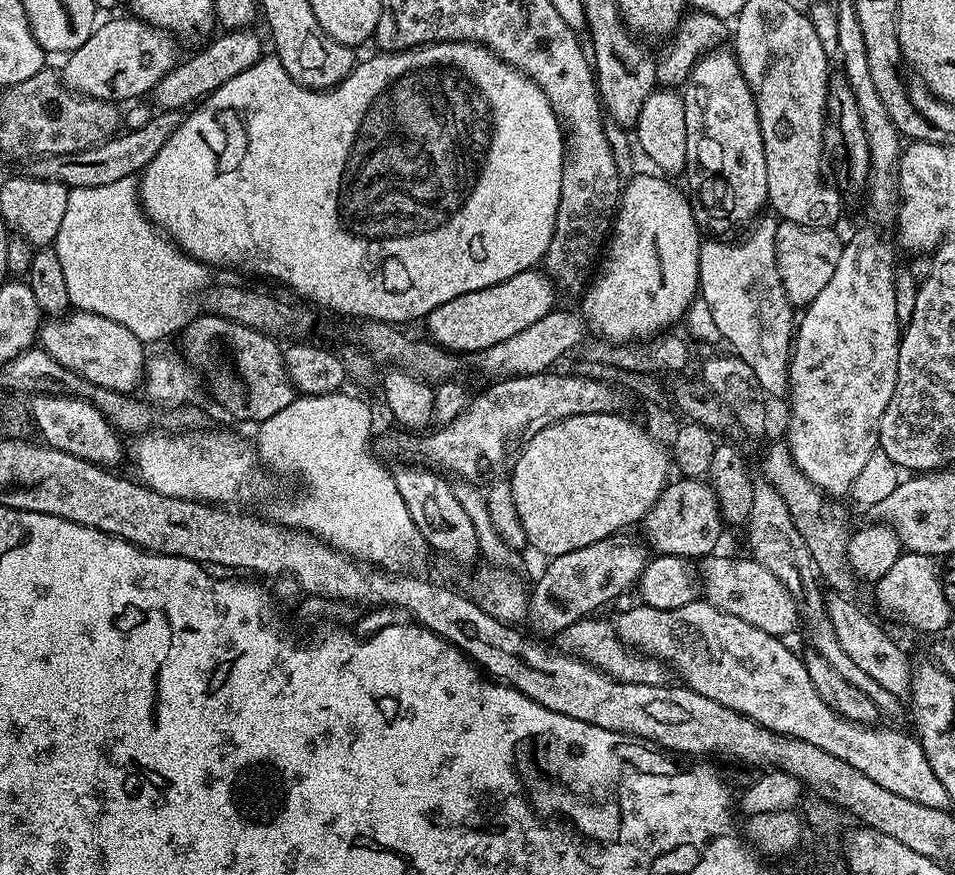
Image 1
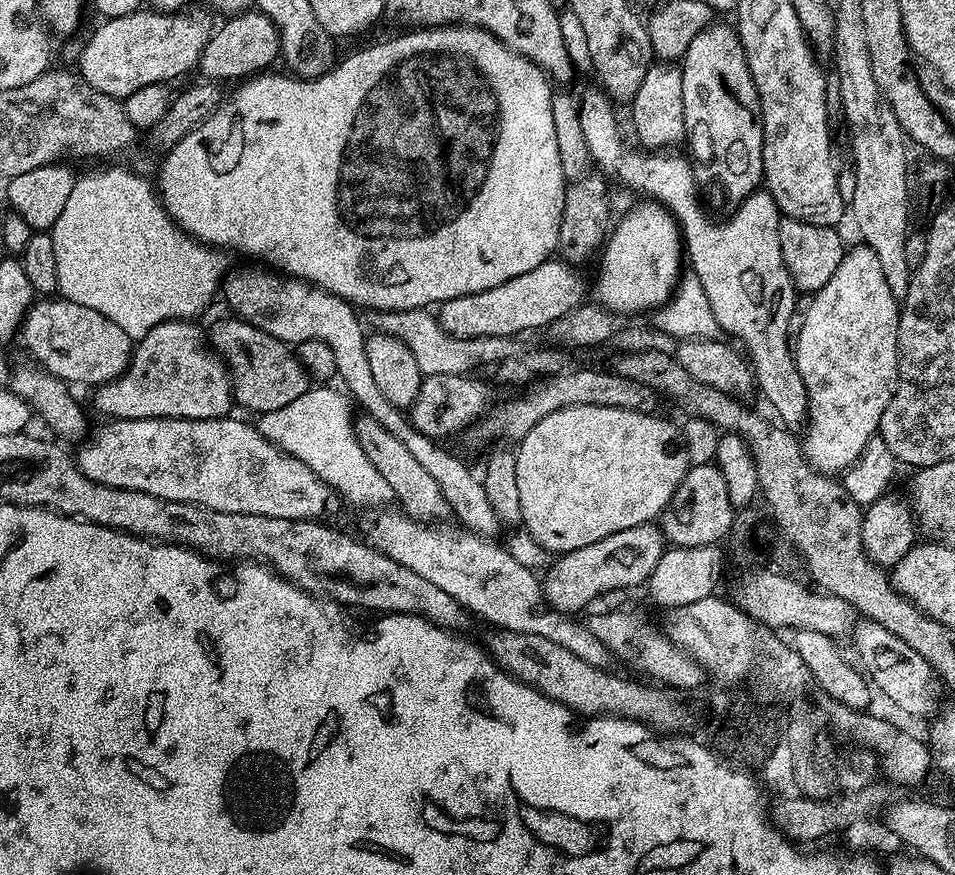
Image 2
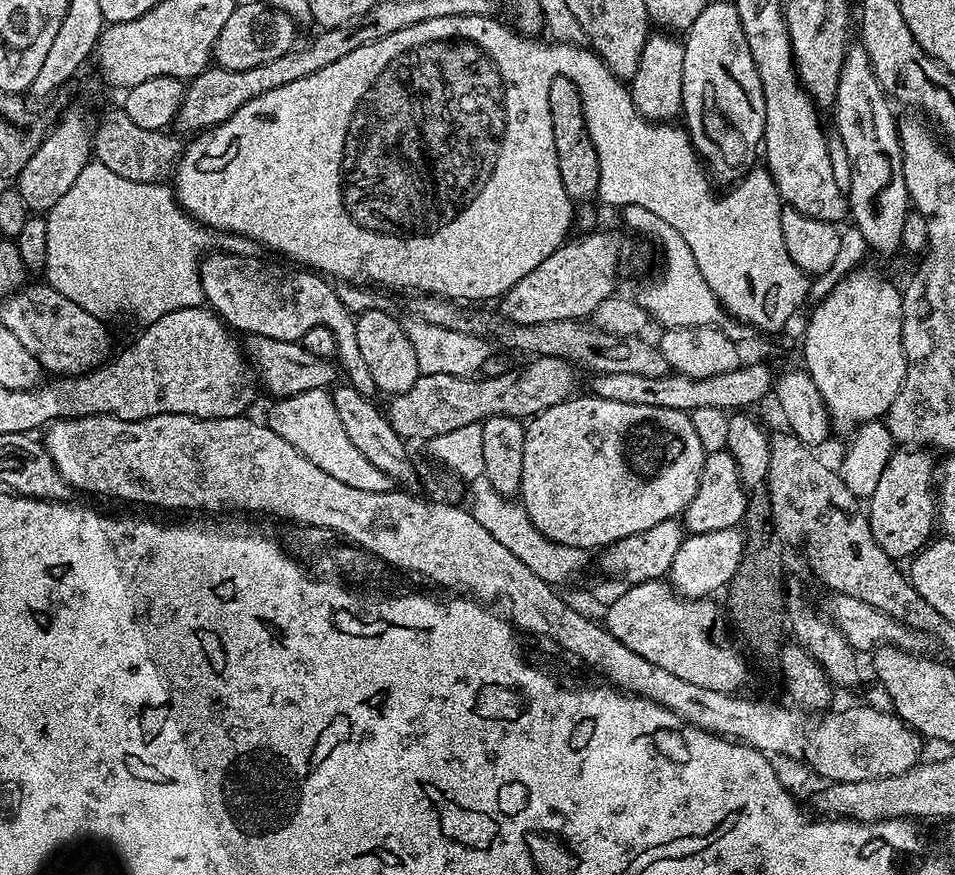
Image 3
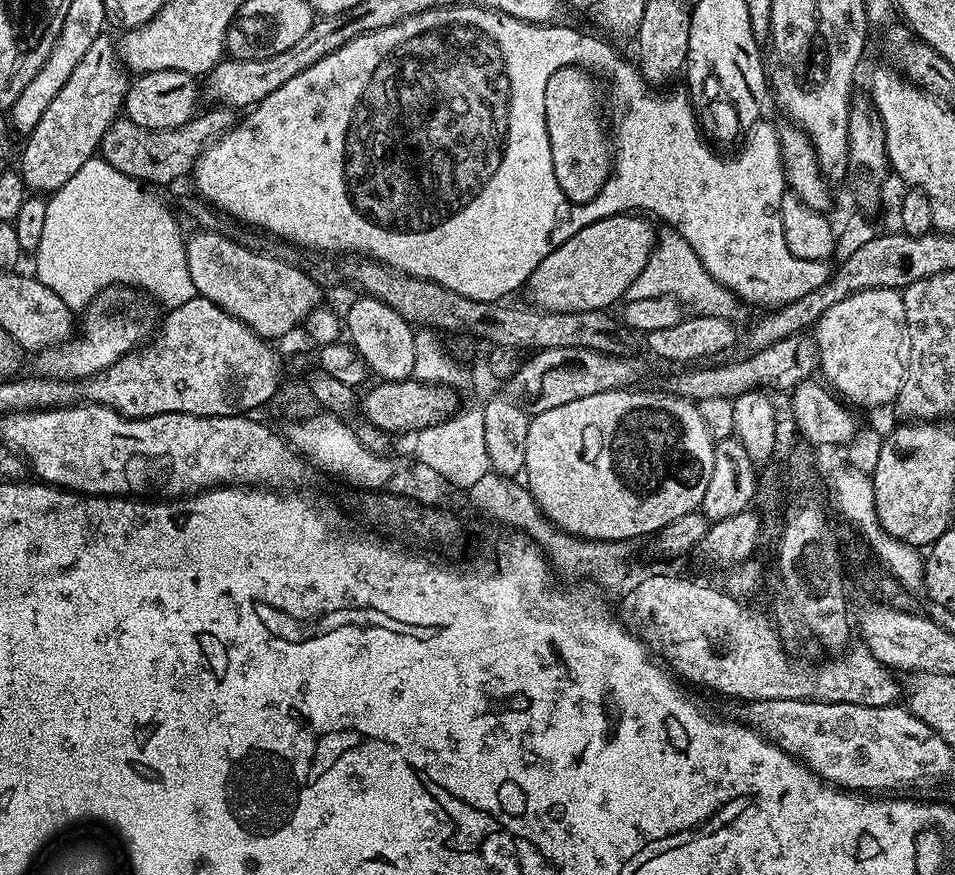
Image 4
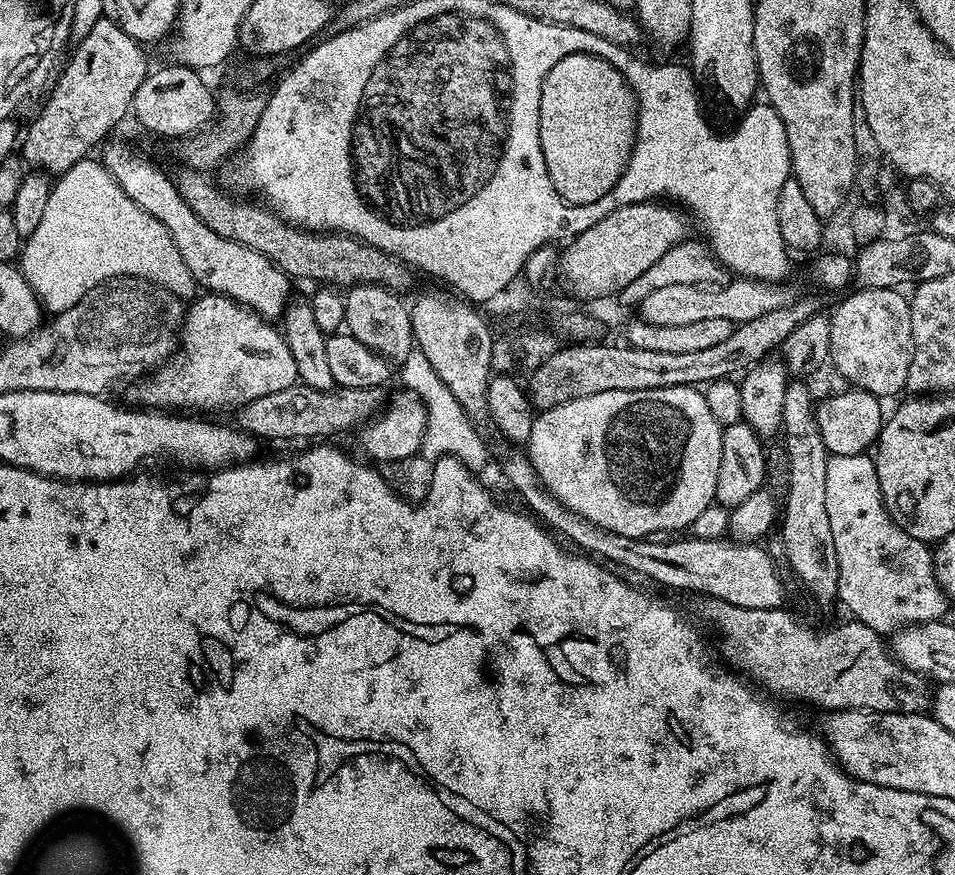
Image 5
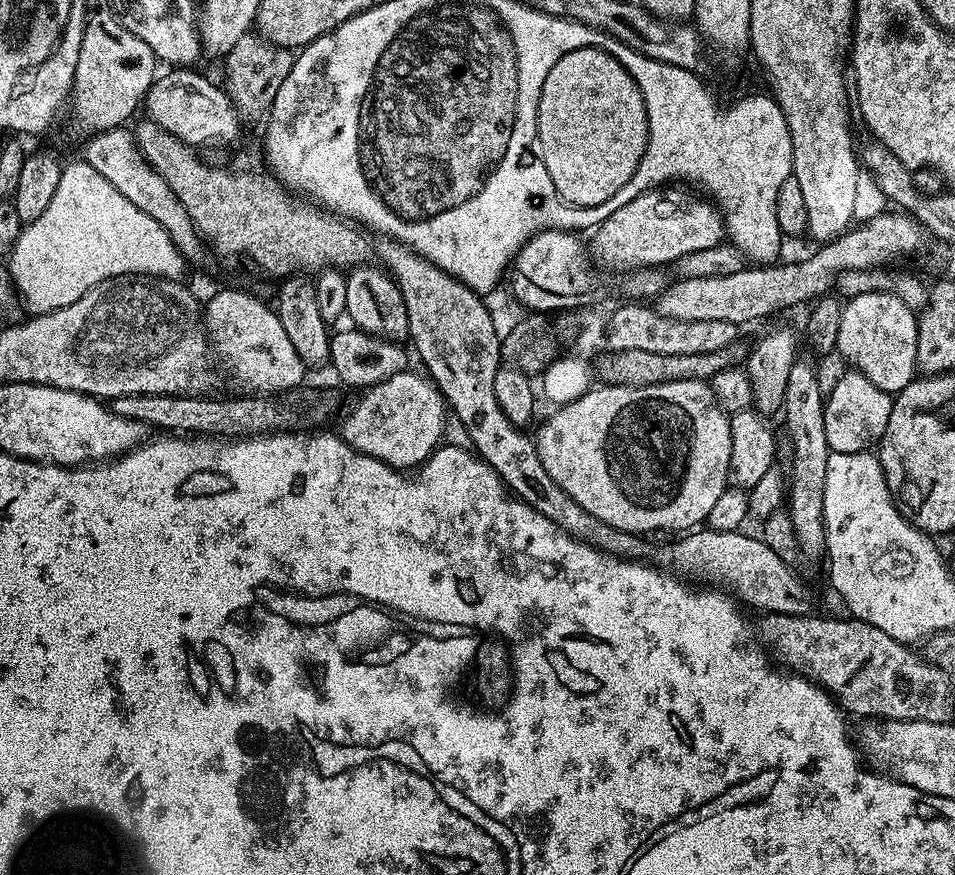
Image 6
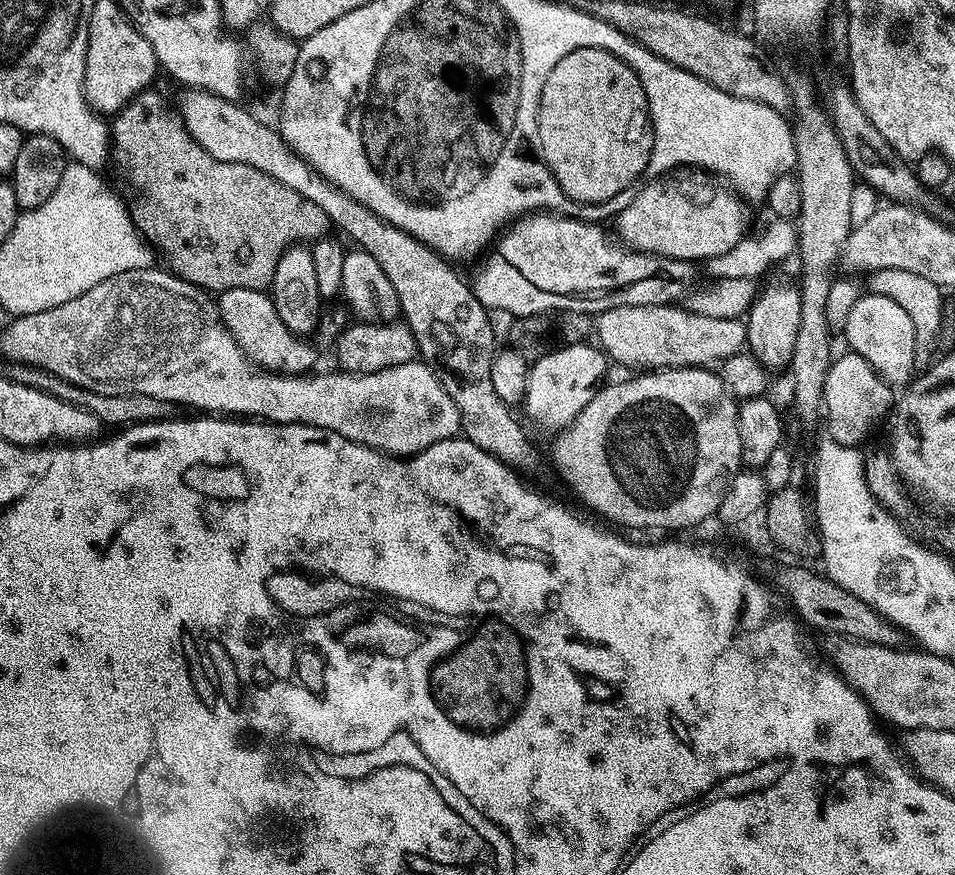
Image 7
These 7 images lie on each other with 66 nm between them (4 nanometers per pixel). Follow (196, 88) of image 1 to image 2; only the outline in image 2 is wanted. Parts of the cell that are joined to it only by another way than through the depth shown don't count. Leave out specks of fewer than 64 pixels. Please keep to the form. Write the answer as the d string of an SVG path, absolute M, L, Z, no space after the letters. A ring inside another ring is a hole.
M249 10L238 16L229 16L223 21L224 25L217 27L206 42L200 55L198 72L208 82L225 82L224 80L243 81L257 74L263 73L280 56L280 35L266 18L266 14Z

